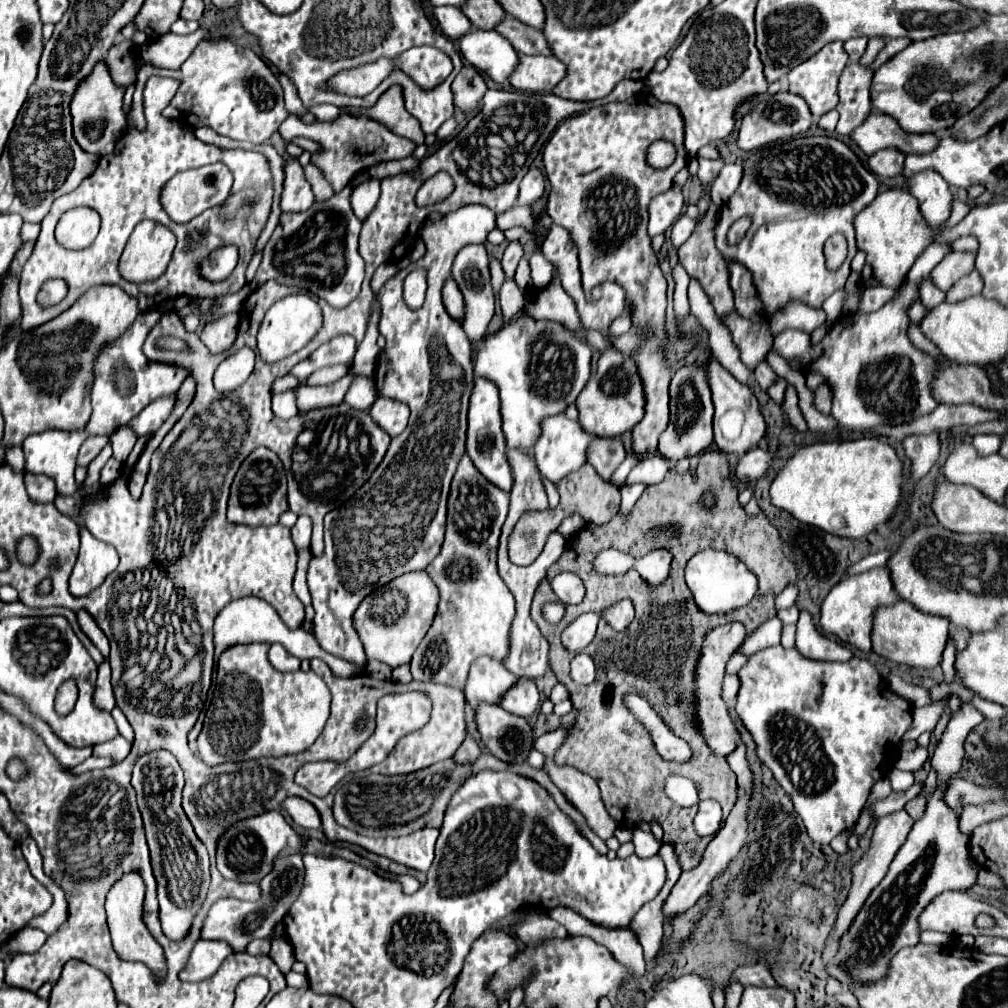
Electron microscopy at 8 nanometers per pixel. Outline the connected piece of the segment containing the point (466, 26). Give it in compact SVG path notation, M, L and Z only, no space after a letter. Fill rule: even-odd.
M437 6L433 10L441 30L445 36L449 36L451 40L455 40L457 36L463 36L465 32L471 30L471 22L465 18L465 14L461 14L459 8L455 6Z

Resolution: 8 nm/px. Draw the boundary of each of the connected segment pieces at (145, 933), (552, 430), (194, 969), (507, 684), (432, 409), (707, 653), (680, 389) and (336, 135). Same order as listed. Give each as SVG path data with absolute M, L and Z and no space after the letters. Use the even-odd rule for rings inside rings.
M137 872L125 874L107 894L107 902L105 902L107 924L111 930L111 940L113 940L113 948L117 956L123 960L135 960L135 962L145 964L153 972L153 976L157 976L157 980L163 980L167 974L167 964L163 956L163 948L153 940L153 936L149 934L149 930L145 928L141 920L143 896L145 896L145 884L141 876L137 876Z
M565 414L543 418L541 420L541 436L537 438L537 442L533 446L533 456L537 460L541 474L547 476L551 482L557 482L559 478L567 476L569 472L575 472L577 468L581 468L587 462L585 448L589 446L589 440L593 440L593 436L583 432L581 426L573 420L569 420Z
M197 940L187 966L179 972L181 982L201 982L213 976L223 962L225 956L231 954L231 948L225 942L209 942Z
M489 656L477 658L471 668L465 682L465 698L471 704L471 708L477 708L481 700L485 702L499 702L503 692L511 688L519 678L513 676L501 662Z
M467 204L467 206L461 206L461 208L455 210L455 212L445 214L445 216L439 218L439 220L425 220L425 224L423 224L421 230L419 230L419 236L421 236L421 240L423 240L425 246L427 246L425 256L423 256L421 260L409 264L405 270L399 270L391 280L385 282L385 286L383 286L383 288L379 290L379 294L377 294L377 298L379 298L379 302L381 302L381 322L379 322L379 332L385 336L387 344L385 344L385 350L379 354L379 362L377 362L377 380L375 380L375 384L377 384L379 394L383 392L383 396L397 398L397 400L405 402L405 404L411 408L411 418L409 418L409 424L407 424L405 432L391 440L385 458L381 460L381 464L377 466L377 470L371 474L371 478L369 478L369 480L367 480L367 482L365 482L365 484L355 492L355 498L349 498L349 500L345 502L345 506L335 508L335 510L331 510L331 512L325 516L325 554L319 556L319 558L311 558L311 562L309 562L309 572L307 572L307 586L309 586L311 600L313 600L313 608L315 608L315 618L313 618L313 636L317 638L317 644L319 644L325 652L329 652L329 654L333 654L333 656L337 656L337 658L343 658L343 660L351 662L351 664L357 666L357 668L363 668L367 664L367 658L365 658L365 652L363 652L363 644L361 644L361 640L359 640L359 636L357 636L357 632L355 632L355 628L353 628L353 624L351 624L351 616L353 616L353 612L357 610L359 602L361 602L367 594L371 594L375 588L379 588L383 582L387 584L387 582L395 580L395 578L401 576L401 574L415 572L415 570L425 570L427 564L429 564L429 562L439 554L439 548L441 548L441 544L443 544L449 484L451 484L451 478L453 478L453 474L455 474L457 462L459 462L461 456L465 454L467 404L469 404L469 396L471 396L471 388L473 388L473 362L471 362L471 342L469 342L467 334L465 334L463 328L461 328L461 322L453 320L453 318L447 314L447 310L443 308L443 302L441 302L441 288L443 288L443 282L451 276L451 264L453 264L453 258L457 256L457 252L459 252L463 246L467 246L467 244L473 244L473 242L479 242L479 244L481 244L481 242L485 242L487 234L497 226L495 220L497 220L497 214L495 214L493 210L481 206L481 204ZM417 268L427 270L427 298L425 298L425 304L423 304L419 310L411 310L411 308L405 304L405 300L403 300L403 280L407 278L409 272L413 272L413 270L417 270Z
M727 622L723 626L715 626L709 632L705 632L705 638L701 644L701 654L693 674L695 676L695 722L705 744L711 748L713 756L727 756L737 746L735 724L727 714L725 702L721 700L721 680L725 676L727 660L733 656L737 646L741 646L745 636L747 632L741 622Z
M681 366L671 378L671 420L659 436L659 454L671 462L699 456L713 444L713 402L703 366Z
M341 110L337 120L333 122L313 122L313 124L303 124L301 120L285 120L279 128L283 138L309 138L319 144L319 150L313 152L311 164L315 164L325 180L331 184L333 192L341 192L357 174L369 170L375 164L381 162L391 162L391 160L401 160L413 156L415 144L409 138L401 138L393 134L385 124L379 120L367 120L363 116L353 116L349 110Z

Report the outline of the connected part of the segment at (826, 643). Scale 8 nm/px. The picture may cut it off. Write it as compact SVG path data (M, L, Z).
M801 612L799 622L797 622L797 638L795 638L795 648L799 650L801 656L809 660L835 660L835 662L847 662L851 660L851 650L843 648L841 644L821 636L813 622L809 612Z

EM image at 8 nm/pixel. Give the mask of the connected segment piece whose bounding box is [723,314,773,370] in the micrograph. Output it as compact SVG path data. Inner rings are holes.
M733 314L723 318L723 322L729 326L733 342L741 352L741 360L749 370L755 370L757 364L767 360L767 354L773 346L773 334L767 320L745 320Z

